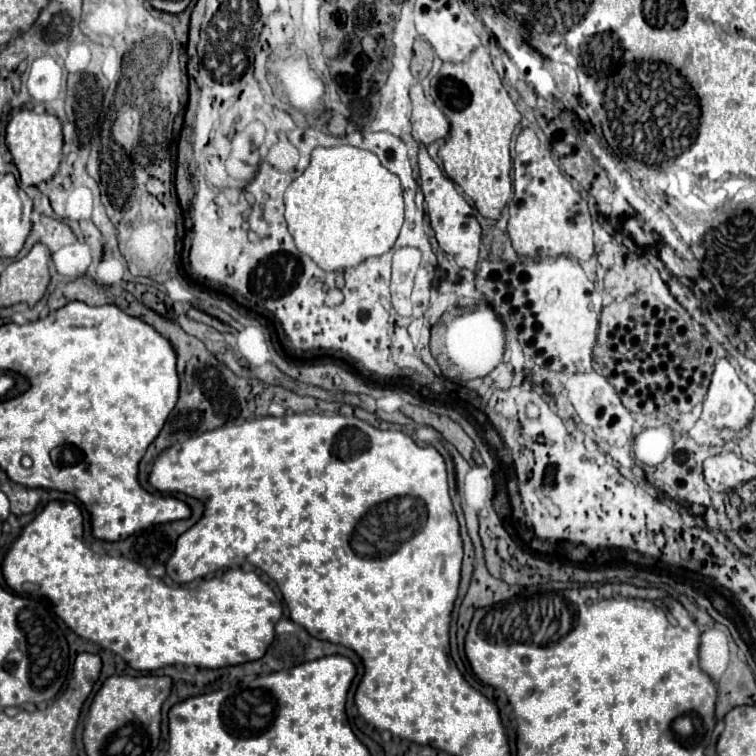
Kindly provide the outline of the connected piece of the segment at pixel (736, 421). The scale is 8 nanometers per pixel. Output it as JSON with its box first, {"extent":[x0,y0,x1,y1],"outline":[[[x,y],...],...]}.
{"extent":[689,360,755,448],"outline":[[[719,360],[715,364],[711,386],[709,386],[709,390],[705,394],[705,400],[703,400],[701,418],[689,430],[689,436],[699,446],[709,446],[709,448],[723,446],[727,440],[721,436],[721,432],[723,430],[729,430],[735,436],[739,436],[739,432],[749,426],[749,422],[751,422],[753,416],[755,416],[755,396],[753,396],[753,392],[745,386],[745,382],[739,380],[735,368],[727,360]]]}

